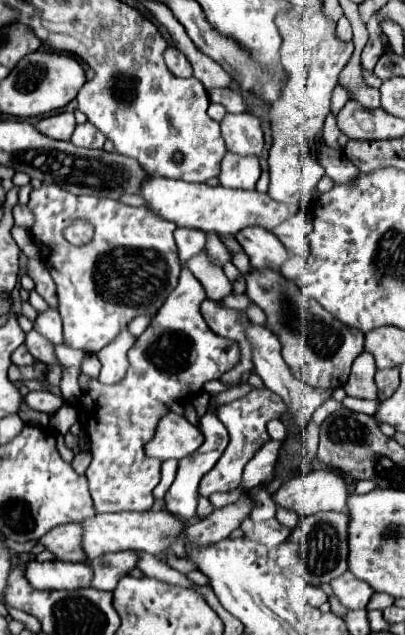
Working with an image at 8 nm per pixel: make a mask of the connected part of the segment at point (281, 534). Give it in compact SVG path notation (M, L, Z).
M269 519L255 525L253 539L259 543L265 543L269 549L275 549L277 545L281 545L281 541L287 541L289 533L291 533L289 527L281 525L277 519Z

